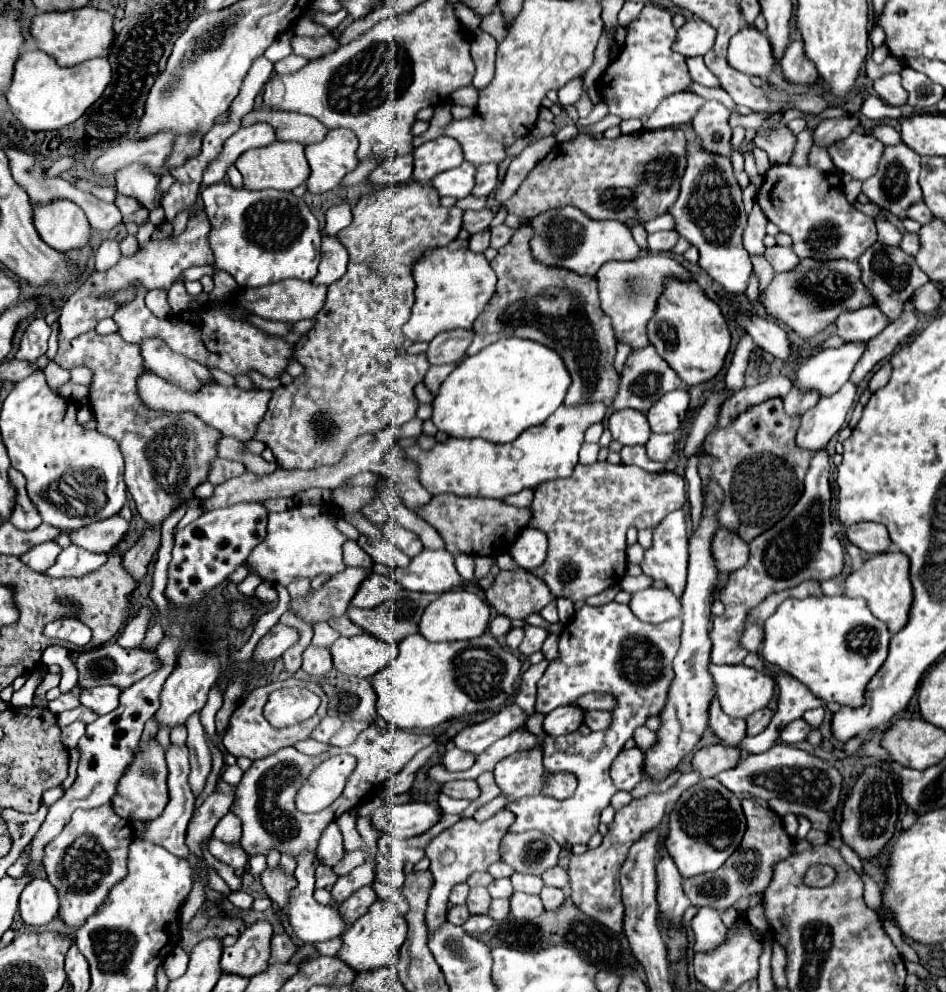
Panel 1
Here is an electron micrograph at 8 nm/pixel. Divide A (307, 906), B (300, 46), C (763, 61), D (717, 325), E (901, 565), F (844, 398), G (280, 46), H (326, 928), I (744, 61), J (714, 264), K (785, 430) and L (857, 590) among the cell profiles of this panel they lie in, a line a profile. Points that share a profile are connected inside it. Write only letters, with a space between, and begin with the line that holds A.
A H
B
C I
D
E L
F
G
J
K

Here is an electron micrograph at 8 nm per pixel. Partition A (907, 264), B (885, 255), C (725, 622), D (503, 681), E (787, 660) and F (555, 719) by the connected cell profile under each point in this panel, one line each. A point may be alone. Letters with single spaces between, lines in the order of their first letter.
A B
C
D
E
F

